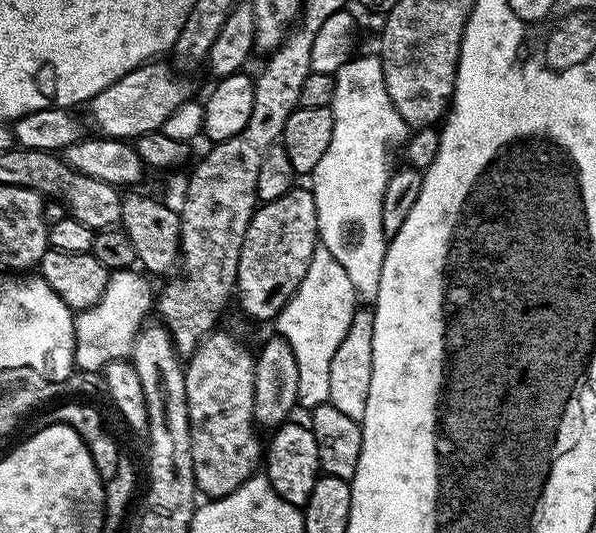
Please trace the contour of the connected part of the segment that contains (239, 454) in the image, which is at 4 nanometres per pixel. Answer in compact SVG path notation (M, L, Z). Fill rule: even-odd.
M214 332L208 334L201 343L195 348L195 352L188 355L187 365L184 367L186 380L186 396L187 408L189 409L189 424L190 424L190 444L191 444L191 460L194 462L194 480L197 481L197 489L206 499L222 498L231 492L235 492L235 488L239 488L239 484L244 482L258 473L259 467L263 462L263 442L257 439L259 433L258 427L253 421L253 397L255 396L255 354L251 349L248 350L243 343L237 338L232 338L229 334L220 334Z

